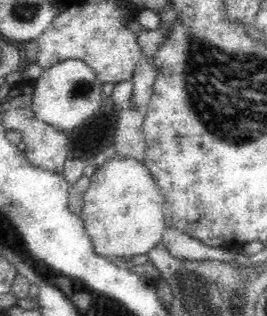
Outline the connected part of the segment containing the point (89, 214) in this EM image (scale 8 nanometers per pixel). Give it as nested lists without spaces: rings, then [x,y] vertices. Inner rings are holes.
[[[134,158],[110,160],[92,176],[92,184],[84,196],[82,224],[94,246],[94,256],[108,262],[148,256],[154,248],[164,244],[166,212],[164,196],[158,190],[154,176],[148,174],[146,164]]]

